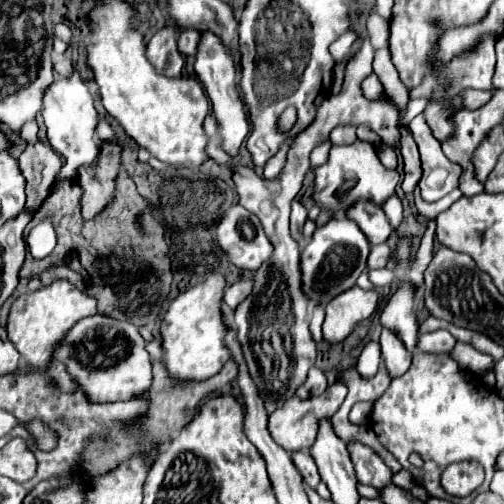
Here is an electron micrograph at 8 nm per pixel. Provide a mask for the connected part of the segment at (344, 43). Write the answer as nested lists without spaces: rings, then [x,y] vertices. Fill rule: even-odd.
[[[347,30],[343,36],[339,36],[333,44],[331,44],[331,56],[333,56],[333,60],[337,62],[337,60],[341,60],[345,54],[347,54],[347,50],[349,50],[349,46],[353,44],[353,38],[357,38],[357,32],[355,30]]]

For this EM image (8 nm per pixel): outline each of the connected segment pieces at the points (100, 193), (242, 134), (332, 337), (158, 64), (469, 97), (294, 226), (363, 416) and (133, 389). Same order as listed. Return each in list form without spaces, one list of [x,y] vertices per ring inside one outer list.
[[[103,142],[99,156],[93,164],[77,168],[77,184],[83,190],[81,212],[83,218],[93,218],[99,214],[111,200],[115,190],[115,176],[119,172],[121,146],[117,142]]]
[[[201,30],[201,38],[199,38],[199,44],[197,44],[197,54],[195,54],[195,74],[197,74],[199,82],[203,84],[205,92],[209,94],[213,114],[219,120],[223,150],[229,156],[235,156],[241,142],[249,134],[249,122],[245,118],[245,106],[243,106],[243,100],[241,100],[239,90],[237,90],[237,76],[235,76],[233,56],[231,56],[229,48],[225,46],[225,42],[217,34],[213,34],[211,30]]]
[[[359,286],[349,288],[341,296],[333,298],[325,306],[325,322],[323,322],[323,340],[327,344],[345,342],[355,326],[367,320],[377,310],[377,292],[363,290]]]
[[[165,26],[145,46],[145,56],[155,72],[167,78],[181,76],[185,64],[183,54],[177,52],[177,32],[177,26]]]
[[[463,90],[463,106],[469,110],[477,110],[485,106],[491,100],[491,92],[481,92],[481,90]]]
[[[293,200],[291,204],[291,236],[301,244],[303,236],[301,236],[301,230],[303,230],[303,224],[307,220],[307,210],[303,208],[303,204],[299,204],[297,200]]]
[[[359,402],[359,404],[355,404],[353,410],[351,410],[351,414],[349,414],[349,420],[351,420],[353,424],[365,424],[365,422],[369,420],[371,406],[373,406],[371,402]]]
[[[103,314],[79,320],[55,348],[53,360],[65,364],[77,390],[81,390],[93,404],[131,400],[151,384],[149,354],[139,330],[129,322]]]

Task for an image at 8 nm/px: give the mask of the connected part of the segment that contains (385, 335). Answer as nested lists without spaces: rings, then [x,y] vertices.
[[[383,328],[381,332],[381,362],[387,368],[391,378],[397,378],[401,374],[405,374],[405,370],[409,370],[411,366],[411,352],[405,348],[405,344],[401,344],[401,338],[397,336],[397,332]]]

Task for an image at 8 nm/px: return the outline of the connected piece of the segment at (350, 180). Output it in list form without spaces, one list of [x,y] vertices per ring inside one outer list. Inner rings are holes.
[[[355,140],[349,146],[333,146],[329,152],[329,160],[325,166],[315,170],[315,188],[313,200],[325,208],[331,216],[349,208],[357,200],[371,200],[373,204],[385,204],[399,186],[401,176],[397,170],[389,170],[381,164],[375,146]]]

